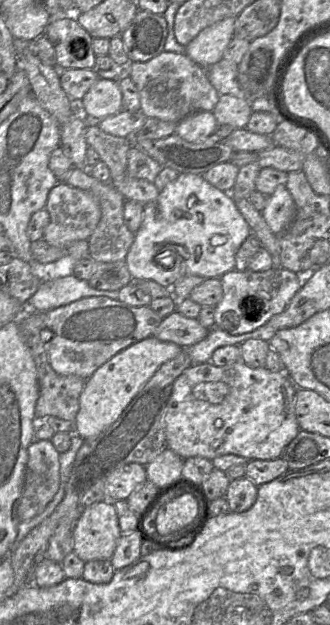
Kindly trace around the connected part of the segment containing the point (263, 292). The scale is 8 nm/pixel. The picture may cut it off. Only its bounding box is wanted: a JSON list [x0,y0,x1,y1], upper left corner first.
[214,266,304,335]

